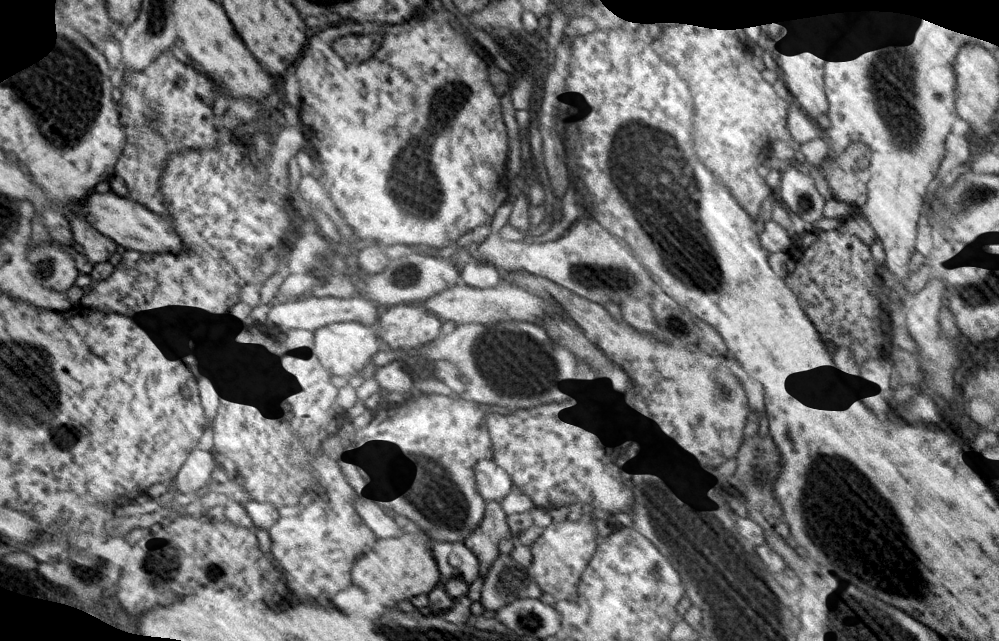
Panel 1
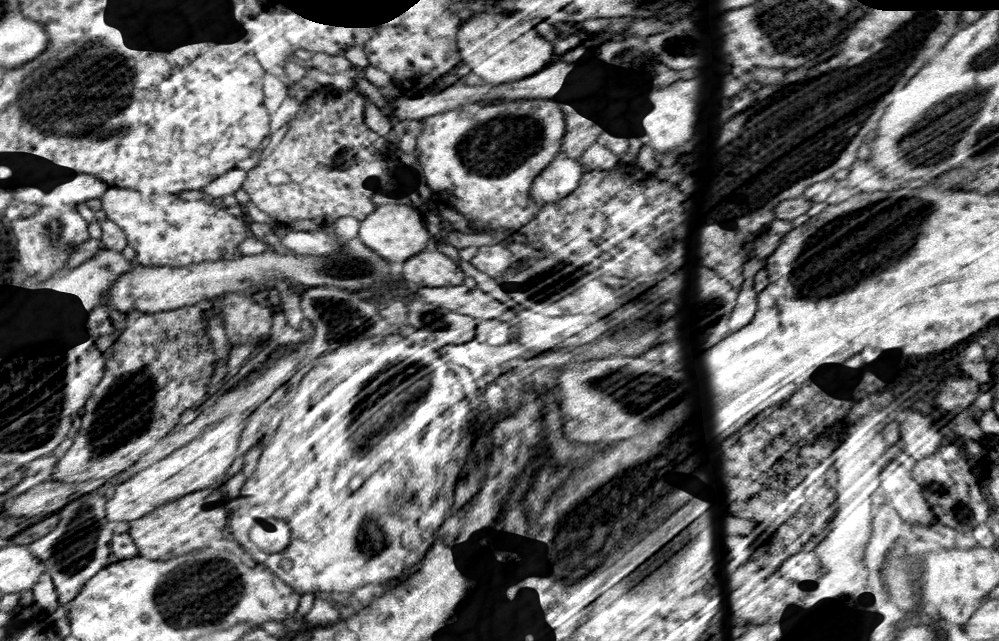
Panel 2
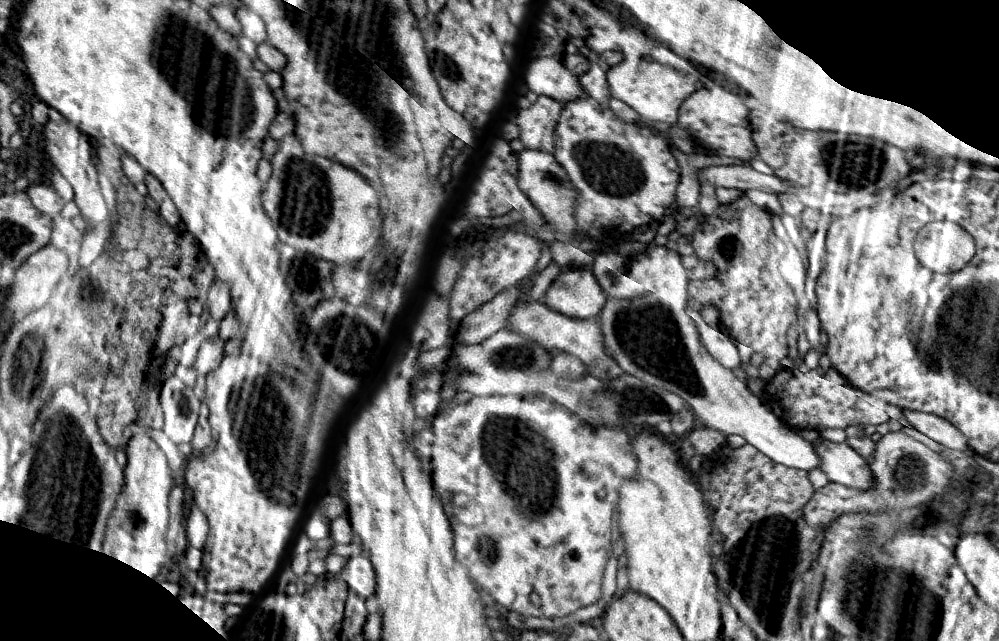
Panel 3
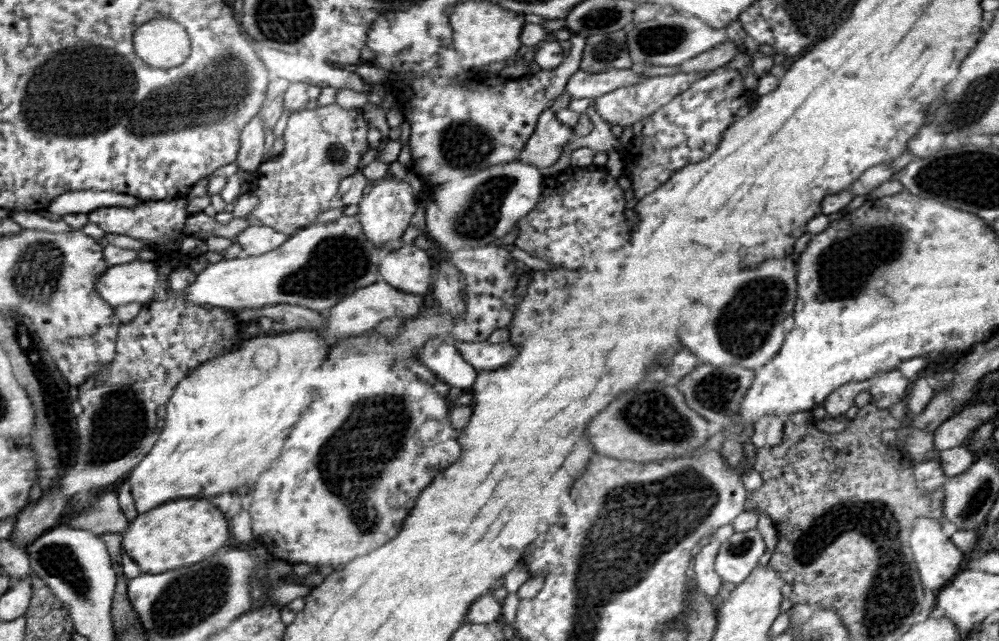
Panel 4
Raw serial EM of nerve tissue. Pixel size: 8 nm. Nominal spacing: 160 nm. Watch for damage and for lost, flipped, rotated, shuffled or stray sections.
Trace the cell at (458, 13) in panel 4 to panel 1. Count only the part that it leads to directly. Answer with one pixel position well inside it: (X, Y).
(398, 569)

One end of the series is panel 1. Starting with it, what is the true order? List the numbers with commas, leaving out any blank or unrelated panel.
1, 2, 3, 4

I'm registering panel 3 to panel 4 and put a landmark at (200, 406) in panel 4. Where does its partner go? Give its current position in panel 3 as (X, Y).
(692, 521)

